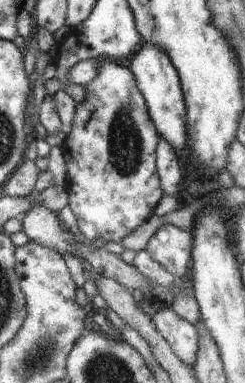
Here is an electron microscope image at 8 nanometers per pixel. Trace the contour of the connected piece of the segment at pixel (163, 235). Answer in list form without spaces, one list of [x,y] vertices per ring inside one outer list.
[[[164,224],[152,235],[145,250],[177,279],[187,275],[191,265],[191,230]]]

